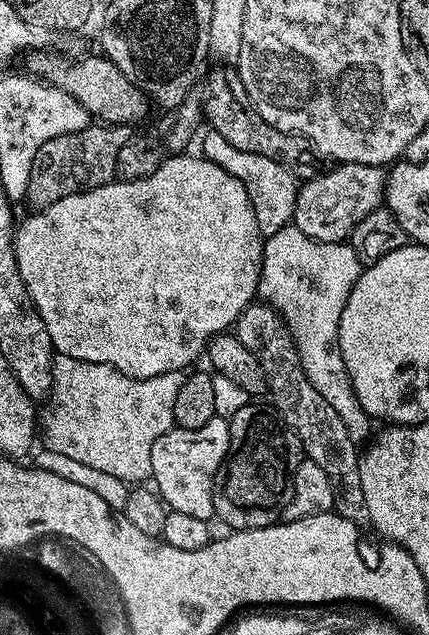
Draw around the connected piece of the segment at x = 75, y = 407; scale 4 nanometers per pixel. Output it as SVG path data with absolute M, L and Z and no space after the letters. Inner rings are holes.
M58 353L52 367L52 387L46 414L40 417L40 441L43 446L59 455L69 455L96 471L116 475L116 479L127 483L142 483L150 477L152 471L152 447L156 439L164 435L174 424L174 400L176 391L180 391L183 374L165 373L139 381L121 373L116 367L104 363L84 363L84 359L72 359Z

